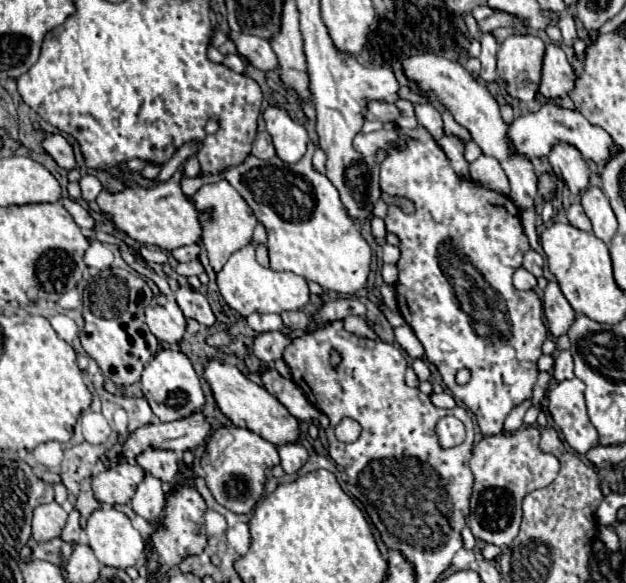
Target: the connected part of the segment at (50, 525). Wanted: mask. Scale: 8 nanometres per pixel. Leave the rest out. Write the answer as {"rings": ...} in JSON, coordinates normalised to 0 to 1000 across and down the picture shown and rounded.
{"rings":[[[72,863],[53,877],[53,921],[56,928],[78,928],[97,918],[107,894],[107,877],[94,863]]]}

